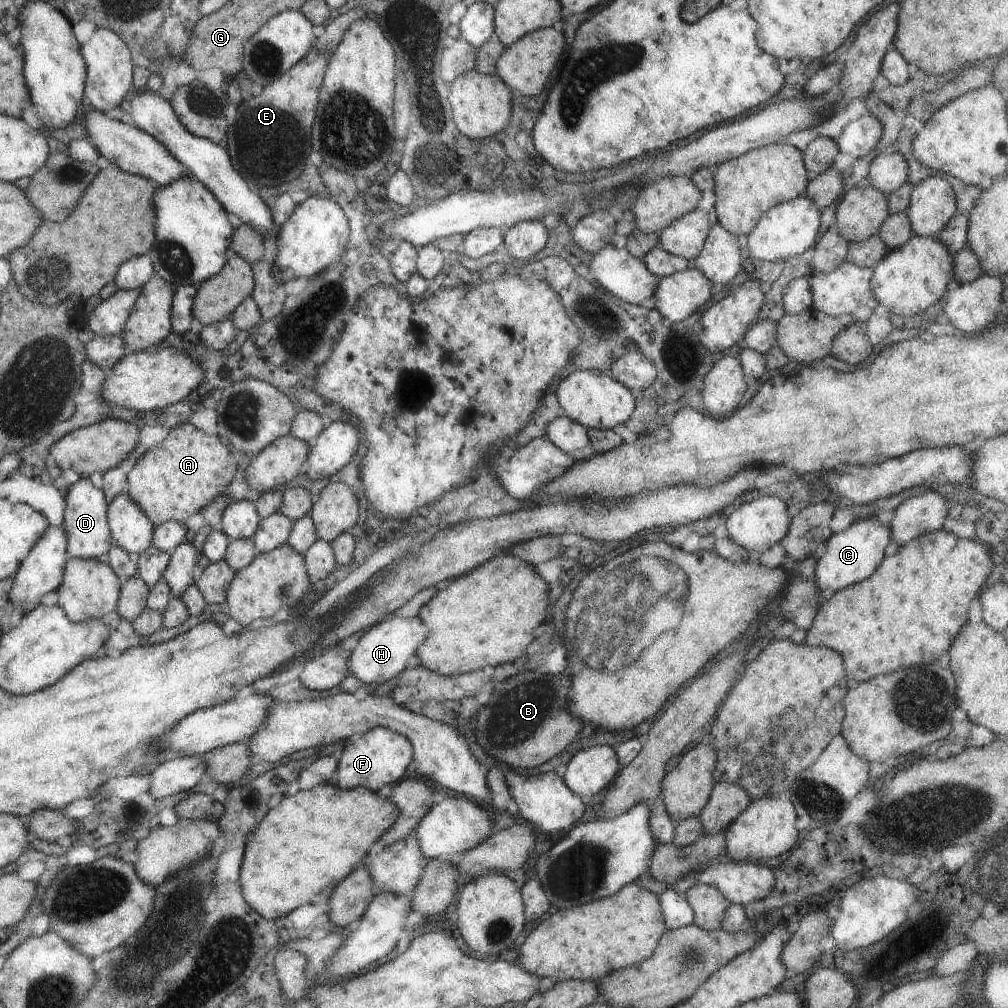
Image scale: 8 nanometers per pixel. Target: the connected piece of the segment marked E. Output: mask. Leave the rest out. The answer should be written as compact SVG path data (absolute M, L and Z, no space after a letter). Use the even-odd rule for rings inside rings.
M312 46L295 66L262 87L255 96L245 98L235 107L233 124L227 128L226 138L222 144L229 155L231 166L255 189L295 180L308 163L307 156L311 154L311 125L315 118L319 85L329 57L330 54L327 52L317 52Z

